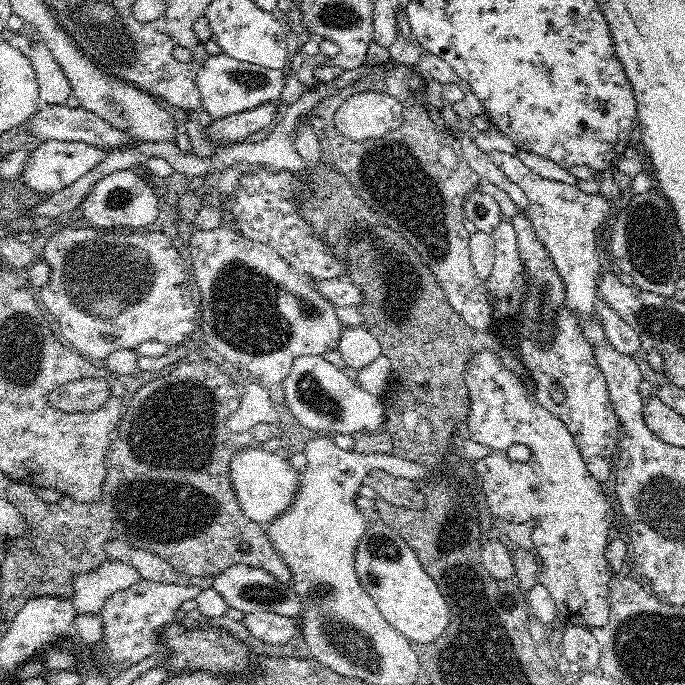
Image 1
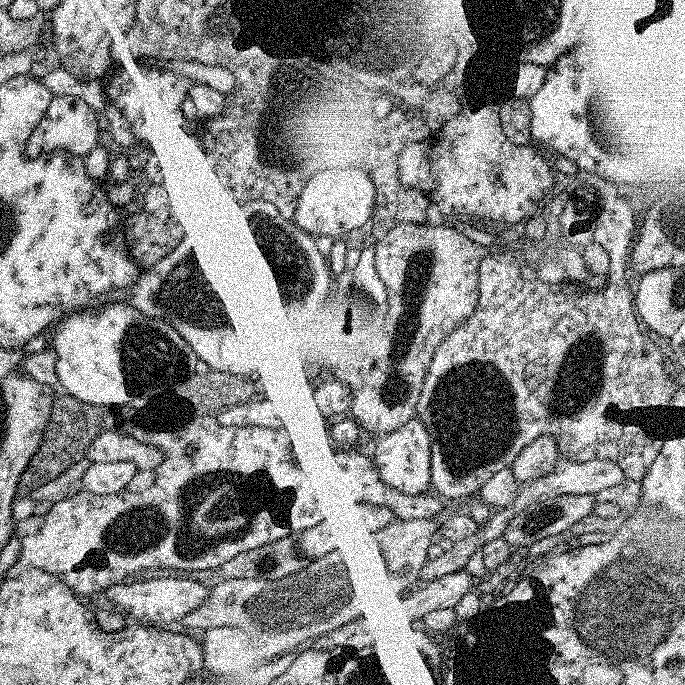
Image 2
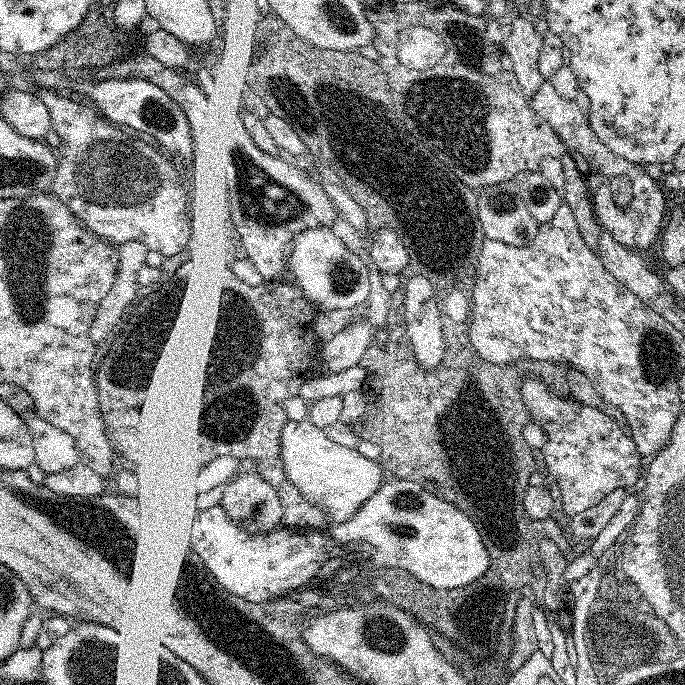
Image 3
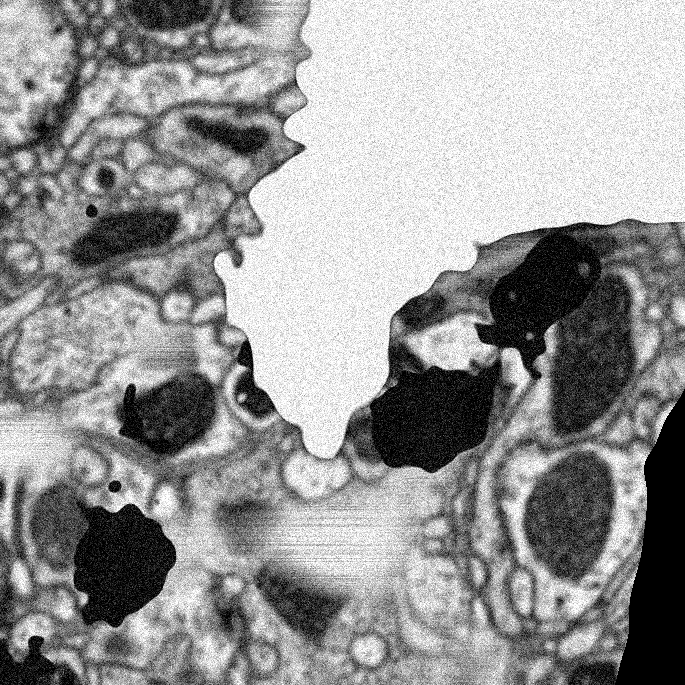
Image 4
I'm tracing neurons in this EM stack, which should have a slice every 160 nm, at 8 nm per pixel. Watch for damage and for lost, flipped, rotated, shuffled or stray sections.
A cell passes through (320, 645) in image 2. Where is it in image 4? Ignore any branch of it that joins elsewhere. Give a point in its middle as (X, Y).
(117, 127)

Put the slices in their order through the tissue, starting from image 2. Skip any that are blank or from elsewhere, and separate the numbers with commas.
2, 4, 1, 3

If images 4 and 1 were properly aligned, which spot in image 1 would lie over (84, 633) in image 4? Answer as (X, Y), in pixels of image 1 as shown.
(23, 306)

